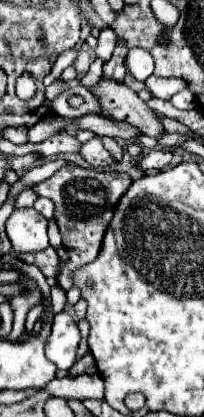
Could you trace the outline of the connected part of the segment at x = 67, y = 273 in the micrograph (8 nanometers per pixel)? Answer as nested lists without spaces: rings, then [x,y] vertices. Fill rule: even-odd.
[[[61,169],[51,179],[33,185],[37,195],[47,197],[55,205],[55,221],[59,225],[59,231],[63,235],[63,247],[69,255],[65,265],[59,267],[57,283],[69,291],[71,289],[71,273],[75,267],[81,267],[85,263],[91,263],[97,253],[101,251],[101,241],[105,235],[105,229],[109,227],[109,221],[113,219],[113,209],[117,207],[117,201],[125,195],[125,191],[131,185],[131,177],[127,173],[117,171],[93,171],[93,169]]]

